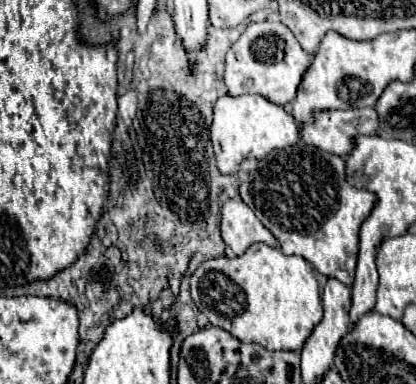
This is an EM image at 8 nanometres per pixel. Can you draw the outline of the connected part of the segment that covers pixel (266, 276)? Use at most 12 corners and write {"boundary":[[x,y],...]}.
{"boundary":[[265,243],[205,261],[191,295],[243,343],[299,351],[313,267]]}

